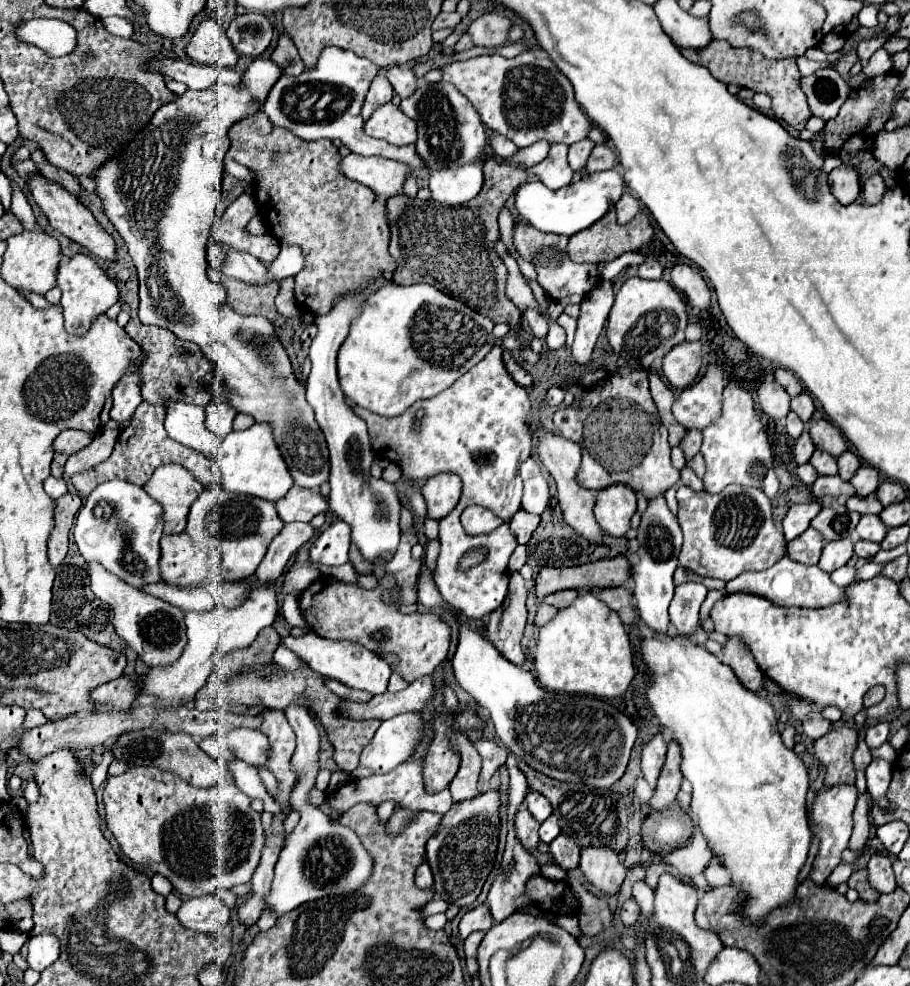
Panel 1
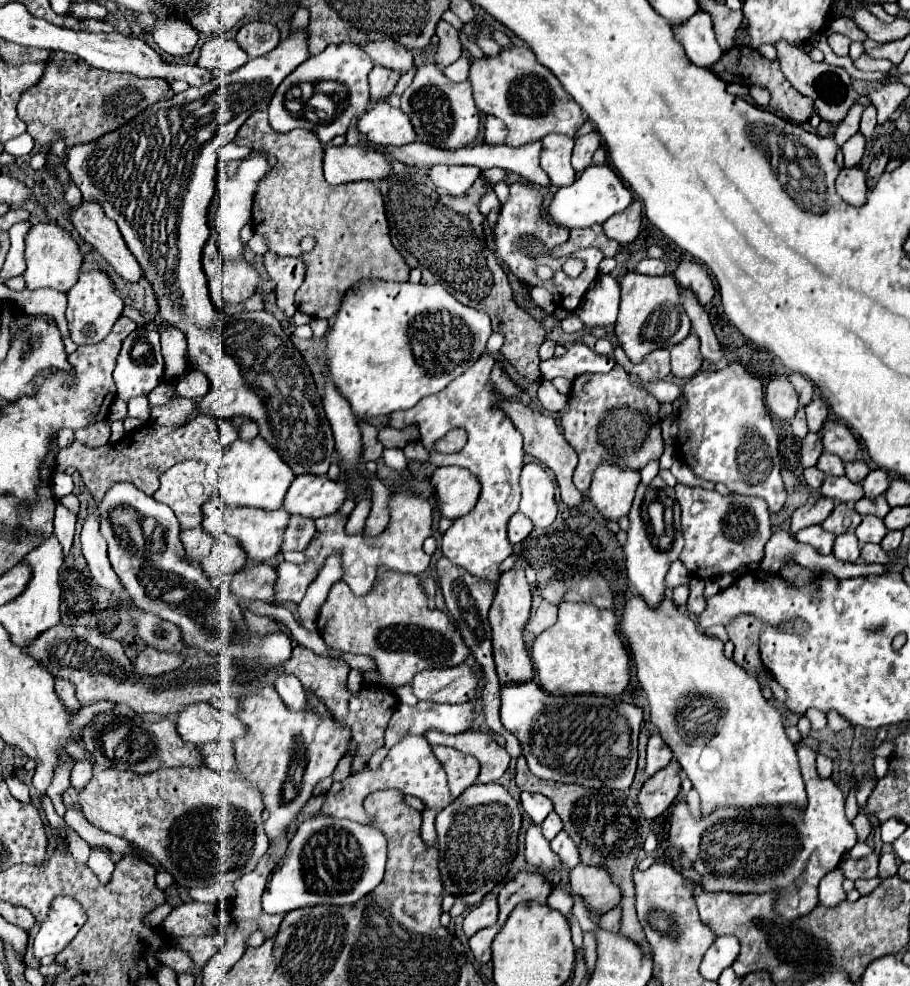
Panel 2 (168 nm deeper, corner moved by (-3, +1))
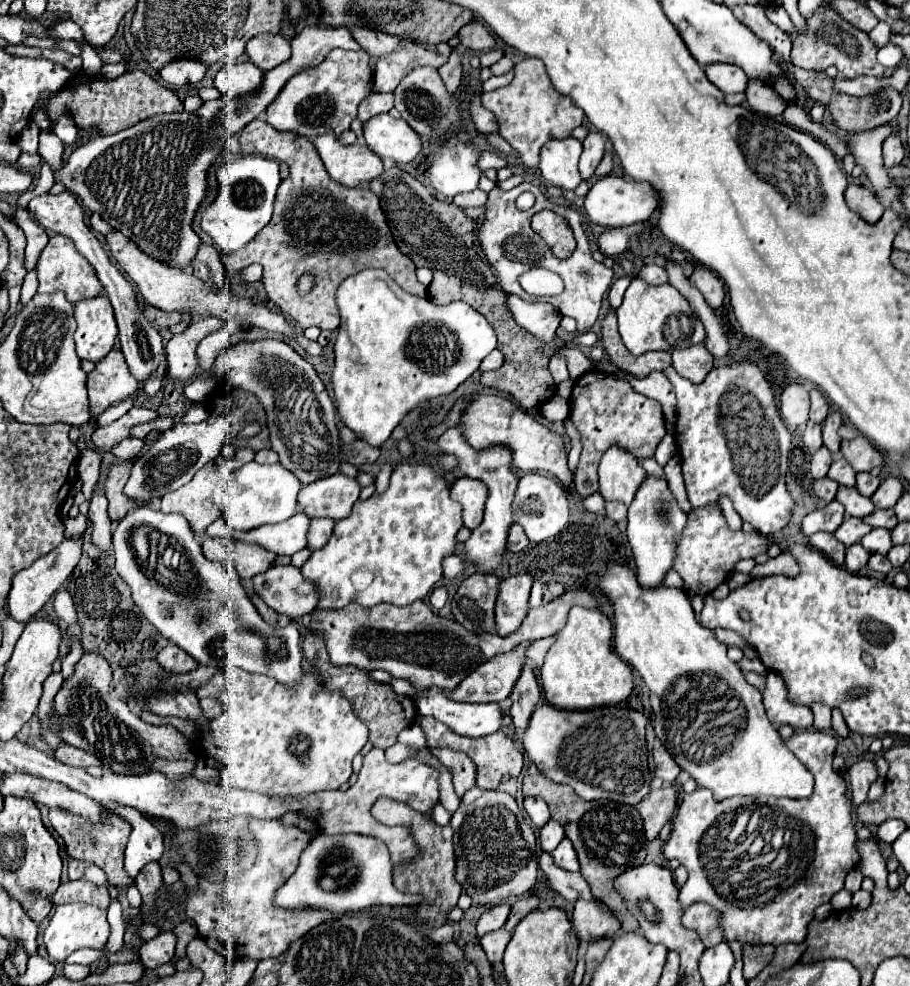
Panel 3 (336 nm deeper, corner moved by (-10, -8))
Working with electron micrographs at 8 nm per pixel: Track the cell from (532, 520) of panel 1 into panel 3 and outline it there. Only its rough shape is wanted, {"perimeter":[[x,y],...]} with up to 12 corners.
{"perimeter":[[518,523],[510,527],[508,549],[522,551],[528,545],[524,529]]}

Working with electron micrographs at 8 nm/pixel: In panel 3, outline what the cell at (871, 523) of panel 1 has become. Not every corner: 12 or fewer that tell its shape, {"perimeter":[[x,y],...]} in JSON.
{"perimeter":[[872,529],[862,537],[870,553],[886,555],[892,547],[888,529]]}

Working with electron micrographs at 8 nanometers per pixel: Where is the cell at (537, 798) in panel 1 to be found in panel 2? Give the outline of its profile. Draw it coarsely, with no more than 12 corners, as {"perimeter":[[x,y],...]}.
{"perimeter":[[521,792],[523,810],[541,824],[553,810],[543,794]]}

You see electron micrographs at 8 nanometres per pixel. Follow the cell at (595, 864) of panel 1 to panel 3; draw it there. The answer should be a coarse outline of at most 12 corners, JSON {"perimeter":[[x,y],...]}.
{"perimeter":[[598,899],[576,901],[572,923],[588,943],[614,937],[620,923]]}

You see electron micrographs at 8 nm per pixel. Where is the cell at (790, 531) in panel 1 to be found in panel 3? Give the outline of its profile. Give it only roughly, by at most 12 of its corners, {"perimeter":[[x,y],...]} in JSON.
{"perimeter":[[838,501],[814,509],[802,521],[804,535],[834,533],[844,521]]}

